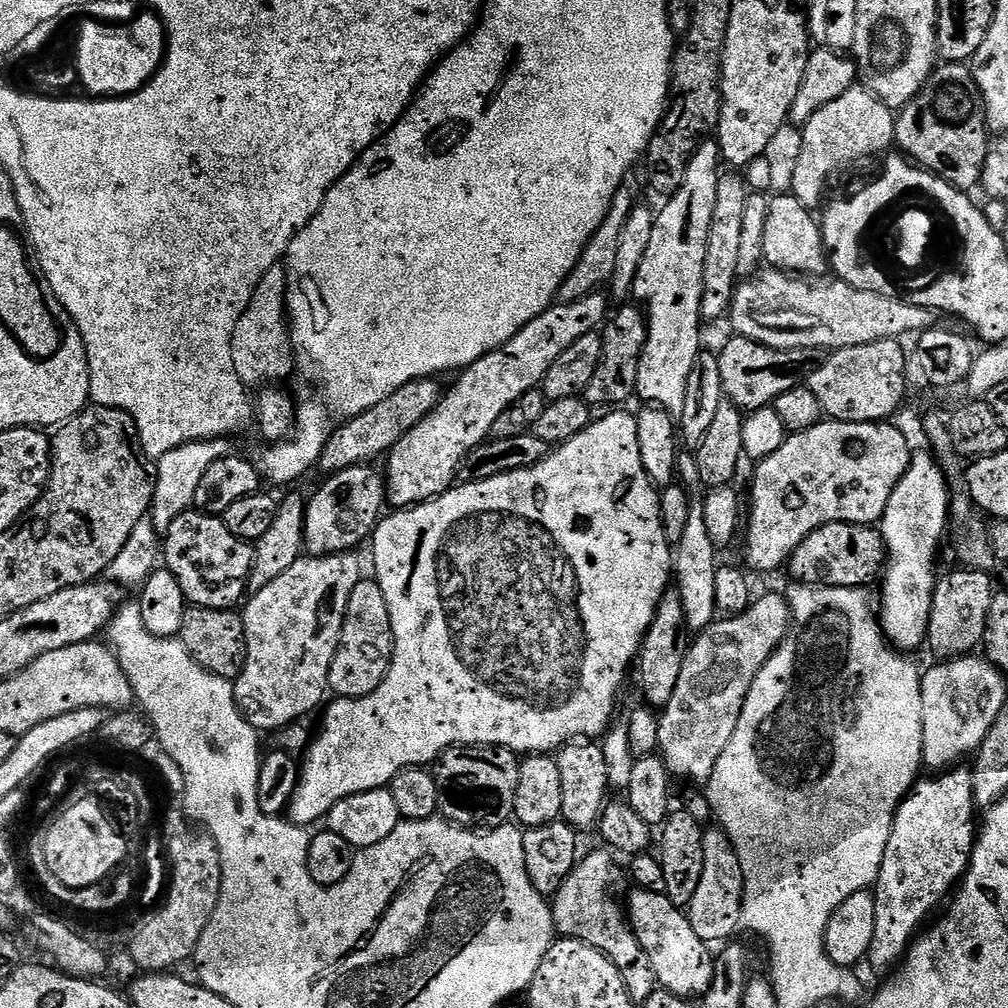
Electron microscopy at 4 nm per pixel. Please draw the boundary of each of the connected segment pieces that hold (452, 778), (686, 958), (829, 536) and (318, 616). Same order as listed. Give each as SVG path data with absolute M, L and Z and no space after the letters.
M461 744L447 748L434 764L438 782L439 815L450 824L469 830L501 828L514 817L520 760L517 753L497 744Z
M633 887L626 900L626 915L631 923L642 950L650 957L654 966L656 983L660 986L676 986L684 980L684 972L692 968L692 944L694 937L691 918L685 909L674 906L662 892L651 892L645 888Z
M834 522L814 530L797 548L788 559L786 572L793 577L793 581L802 584L821 584L831 588L864 588L872 579L879 577L886 567L888 548L884 544L884 536L879 527L870 524L847 524Z
M339 552L333 556L304 554L298 562L294 562L294 566L290 566L290 570L286 570L286 574L282 574L282 578L274 578L270 586L264 586L247 597L242 615L248 654L234 687L238 710L257 732L267 734L279 728L288 728L295 720L310 715L316 707L319 709L325 703L324 696L329 695L330 662L334 662L334 654L338 650L342 622L346 618L346 602L350 602L350 593L360 579L360 560L352 552Z

